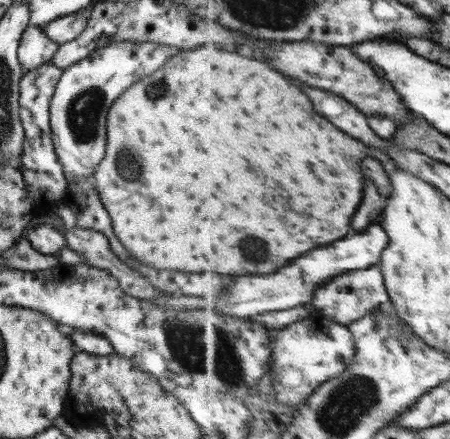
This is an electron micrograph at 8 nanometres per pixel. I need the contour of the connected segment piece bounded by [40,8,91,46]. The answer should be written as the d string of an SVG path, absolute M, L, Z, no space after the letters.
M83 8L74 14L52 20L40 29L48 36L51 43L59 46L74 40L84 31L90 14L90 8Z

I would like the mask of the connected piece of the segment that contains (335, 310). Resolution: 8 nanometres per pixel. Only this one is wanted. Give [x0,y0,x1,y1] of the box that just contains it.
[312,266,391,325]

